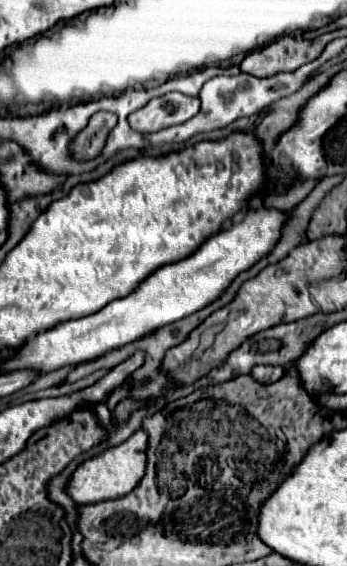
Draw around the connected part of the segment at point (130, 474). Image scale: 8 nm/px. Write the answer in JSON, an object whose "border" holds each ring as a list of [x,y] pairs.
{"border":[[[143,430],[133,432],[119,446],[111,446],[101,454],[81,462],[71,474],[65,492],[77,504],[97,504],[103,500],[115,500],[119,496],[125,496],[139,484],[139,480],[145,474],[145,446],[147,446],[147,434]]]}

